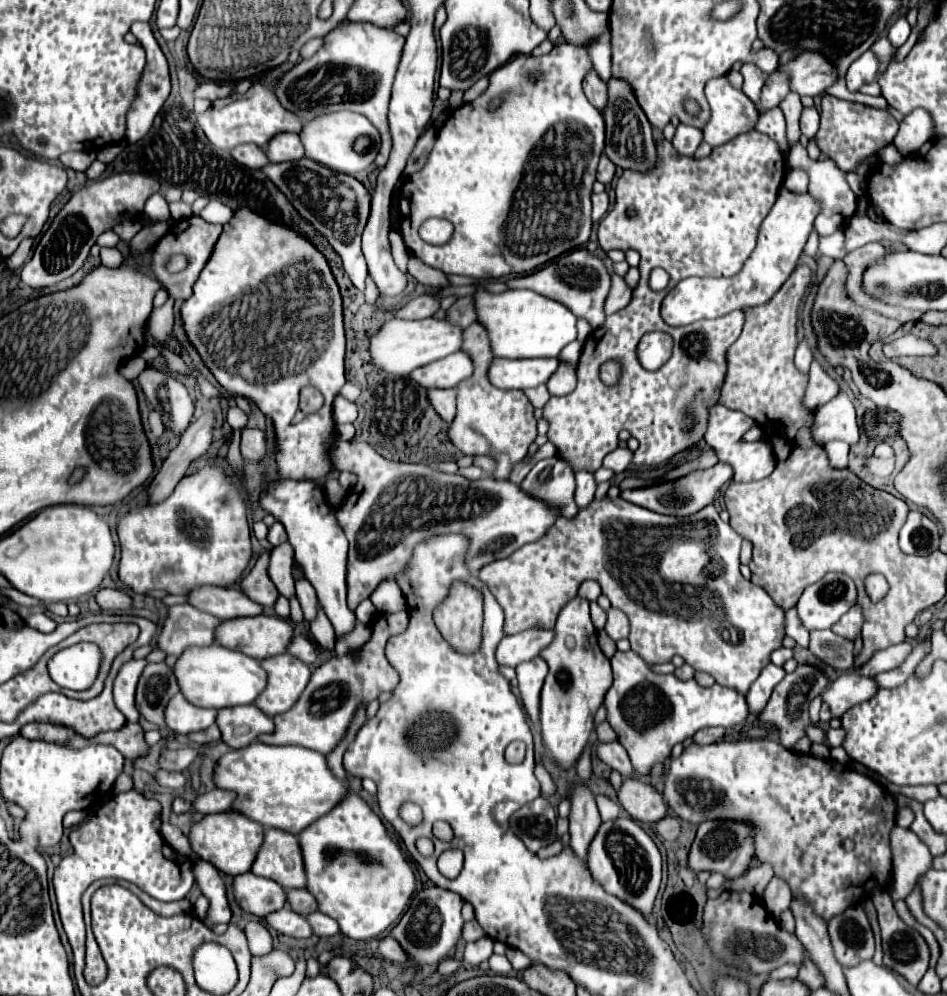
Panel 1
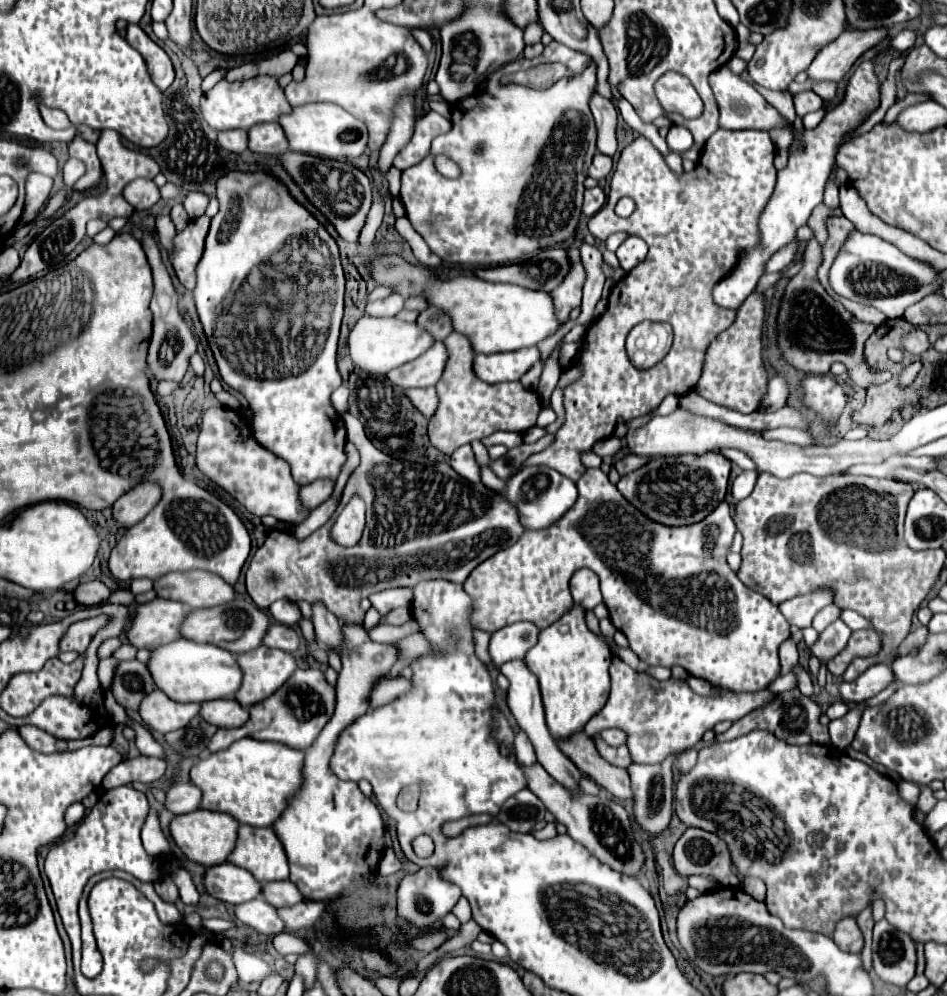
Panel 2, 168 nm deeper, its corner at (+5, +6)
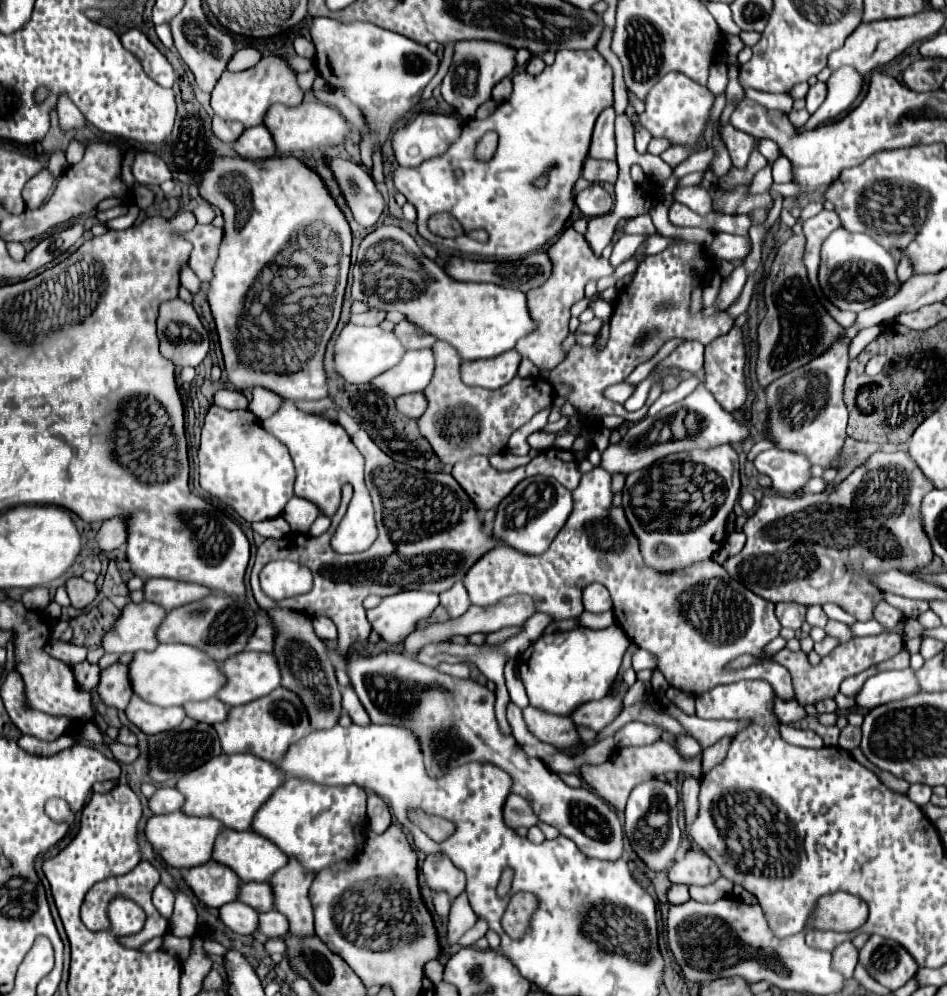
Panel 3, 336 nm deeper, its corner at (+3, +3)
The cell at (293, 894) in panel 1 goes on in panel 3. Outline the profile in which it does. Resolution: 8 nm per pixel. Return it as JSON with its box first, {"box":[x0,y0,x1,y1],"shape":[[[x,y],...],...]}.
{"box":[239,882,273,912],"shape":[[[245,882],[243,888],[239,888],[239,900],[247,906],[255,908],[257,912],[269,912],[273,910],[273,892],[269,884],[255,884]]]}

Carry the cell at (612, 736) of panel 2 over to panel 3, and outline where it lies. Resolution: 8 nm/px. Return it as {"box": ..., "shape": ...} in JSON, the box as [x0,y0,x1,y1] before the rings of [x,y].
{"box":[615,722,665,746],"shape":[[[629,722],[615,734],[615,746],[645,746],[653,744],[663,736],[665,728],[643,724],[643,722]]]}

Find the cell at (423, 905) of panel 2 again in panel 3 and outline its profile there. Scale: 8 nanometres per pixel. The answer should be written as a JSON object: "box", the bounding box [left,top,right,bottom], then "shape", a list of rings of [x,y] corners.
{"box":[423,854,465,898],"shape":[[[443,854],[427,856],[423,864],[423,874],[433,890],[445,890],[451,898],[465,890],[465,874],[453,866],[453,862]]]}

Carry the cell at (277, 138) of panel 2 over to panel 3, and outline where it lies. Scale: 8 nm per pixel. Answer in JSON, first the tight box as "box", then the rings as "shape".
{"box":[233,124,275,160],"shape":[[[263,124],[255,128],[245,128],[243,136],[235,140],[233,148],[241,158],[251,158],[251,160],[275,156],[275,142]]]}

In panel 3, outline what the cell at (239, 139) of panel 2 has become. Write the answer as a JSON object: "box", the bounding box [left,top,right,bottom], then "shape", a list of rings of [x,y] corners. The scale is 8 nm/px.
{"box":[213,116,243,142],"shape":[[[213,116],[213,132],[219,140],[223,142],[233,142],[239,138],[239,134],[243,132],[243,124],[239,122],[227,122],[227,120],[219,120],[219,116]]]}

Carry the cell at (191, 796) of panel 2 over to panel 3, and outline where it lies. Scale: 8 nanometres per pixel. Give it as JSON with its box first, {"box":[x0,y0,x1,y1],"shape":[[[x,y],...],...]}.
{"box":[149,788,183,814],"shape":[[[159,788],[151,798],[149,798],[149,810],[153,814],[169,814],[175,810],[181,810],[183,804],[183,794],[177,792],[175,788]]]}

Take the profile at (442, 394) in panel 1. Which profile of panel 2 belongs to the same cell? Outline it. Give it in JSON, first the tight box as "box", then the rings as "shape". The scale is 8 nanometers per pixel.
{"box":[405,387,437,417],"shape":[[[435,387],[407,389],[405,395],[411,399],[411,403],[413,403],[425,417],[433,417],[433,413],[437,411],[437,389],[435,389]]]}

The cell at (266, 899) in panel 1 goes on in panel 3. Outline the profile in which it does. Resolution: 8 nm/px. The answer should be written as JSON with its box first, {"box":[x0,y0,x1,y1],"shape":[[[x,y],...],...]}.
{"box":[183,860,241,908],"shape":[[[215,860],[185,870],[183,880],[191,888],[191,892],[211,908],[219,908],[227,902],[237,900],[241,884],[241,880],[231,868]]]}

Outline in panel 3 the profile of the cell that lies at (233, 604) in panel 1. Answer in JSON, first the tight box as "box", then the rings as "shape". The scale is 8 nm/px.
{"box":[143,578,211,610],"shape":[[[149,578],[143,586],[143,594],[147,602],[155,602],[165,610],[173,610],[177,606],[203,600],[203,596],[211,594],[211,590],[199,584],[177,582],[169,578]]]}

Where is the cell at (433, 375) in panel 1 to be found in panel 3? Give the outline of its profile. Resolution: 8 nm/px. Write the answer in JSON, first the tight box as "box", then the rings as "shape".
{"box":[371,350,435,398],"shape":[[[409,350],[407,354],[403,354],[403,360],[395,368],[389,368],[387,372],[375,376],[375,380],[371,380],[371,386],[391,398],[409,392],[423,392],[433,376],[433,368],[435,360],[431,350]]]}

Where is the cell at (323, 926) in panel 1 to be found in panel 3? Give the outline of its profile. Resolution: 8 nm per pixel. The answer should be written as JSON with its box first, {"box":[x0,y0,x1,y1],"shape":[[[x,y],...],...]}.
{"box":[259,910,289,938],"shape":[[[271,910],[259,914],[259,934],[263,934],[265,938],[279,938],[287,930],[289,930],[289,922],[281,912]]]}

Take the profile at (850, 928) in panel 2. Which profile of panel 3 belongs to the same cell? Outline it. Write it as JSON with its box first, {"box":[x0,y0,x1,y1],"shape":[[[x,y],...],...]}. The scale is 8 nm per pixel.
{"box":[833,942,857,980],"shape":[[[843,942],[833,950],[833,968],[839,970],[847,980],[853,978],[853,970],[857,966],[857,948],[851,942]]]}

